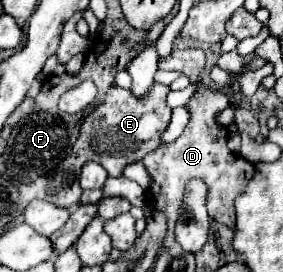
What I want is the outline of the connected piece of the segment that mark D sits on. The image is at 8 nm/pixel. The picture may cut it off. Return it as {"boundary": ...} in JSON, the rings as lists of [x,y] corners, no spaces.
{"boundary":[[[200,86],[196,96],[186,106],[190,110],[190,122],[186,124],[182,136],[172,144],[160,146],[160,150],[156,150],[154,154],[148,154],[148,158],[142,160],[152,178],[152,184],[150,184],[150,190],[146,192],[146,196],[168,216],[168,234],[164,240],[166,248],[172,248],[176,244],[174,226],[176,226],[180,206],[184,200],[186,182],[192,178],[202,178],[208,186],[206,206],[208,206],[210,218],[216,222],[222,222],[226,226],[234,226],[234,218],[236,218],[234,200],[244,192],[246,184],[250,182],[250,178],[256,172],[256,166],[252,162],[244,160],[240,154],[230,152],[230,148],[226,146],[228,130],[224,126],[216,124],[216,114],[222,112],[228,104],[230,104],[230,100],[226,94]]]}

